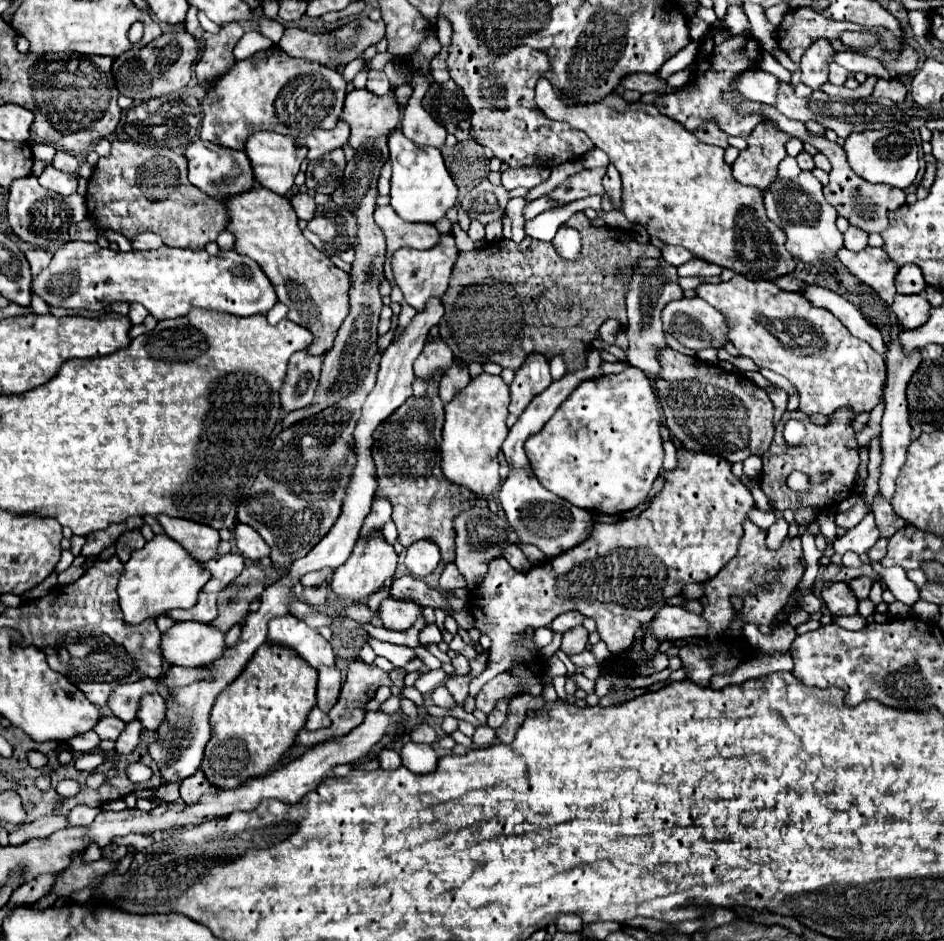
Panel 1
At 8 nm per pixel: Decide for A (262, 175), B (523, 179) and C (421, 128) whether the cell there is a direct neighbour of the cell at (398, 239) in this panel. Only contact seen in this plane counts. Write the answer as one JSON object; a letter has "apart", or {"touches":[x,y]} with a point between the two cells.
{"A":"apart","B":"apart","C":"apart"}

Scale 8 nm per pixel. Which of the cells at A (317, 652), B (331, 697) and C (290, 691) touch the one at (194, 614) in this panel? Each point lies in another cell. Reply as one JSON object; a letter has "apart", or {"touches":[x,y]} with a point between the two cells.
{"A":"apart","B":"apart","C":"apart"}

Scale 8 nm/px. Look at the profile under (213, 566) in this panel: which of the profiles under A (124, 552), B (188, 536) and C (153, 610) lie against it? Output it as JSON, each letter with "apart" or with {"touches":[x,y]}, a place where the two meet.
{"A":"apart","B":{"touches":[209,560]},"C":{"touches":[208,575]}}

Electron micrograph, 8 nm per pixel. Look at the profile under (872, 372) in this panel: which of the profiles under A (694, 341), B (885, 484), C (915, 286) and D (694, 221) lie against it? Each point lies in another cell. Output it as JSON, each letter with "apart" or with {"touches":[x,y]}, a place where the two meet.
{"A":{"touches":[721,312]},"B":{"touches":[886,375]},"C":"apart","D":{"touches":[754,279]}}

